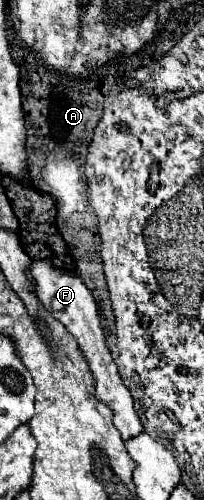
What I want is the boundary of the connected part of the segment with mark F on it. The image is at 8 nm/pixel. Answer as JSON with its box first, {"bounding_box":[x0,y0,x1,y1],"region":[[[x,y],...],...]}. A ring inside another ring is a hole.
{"bounding_box":[31,259,143,441],"region":[[[49,259],[33,261],[31,263],[31,275],[33,275],[33,281],[35,281],[35,293],[37,293],[39,301],[43,303],[43,307],[47,309],[47,313],[51,313],[57,321],[61,321],[65,325],[65,329],[77,339],[81,351],[87,355],[89,367],[91,367],[93,377],[95,377],[95,395],[97,395],[97,399],[101,399],[105,405],[111,407],[113,425],[119,429],[123,441],[127,441],[129,437],[141,433],[143,427],[141,427],[139,415],[133,409],[131,393],[123,385],[121,375],[117,371],[117,365],[113,363],[111,351],[105,343],[103,329],[101,329],[101,323],[99,323],[97,303],[95,303],[91,291],[87,289],[87,285],[83,283],[83,279],[77,273],[63,271],[59,267],[55,267]]]}

